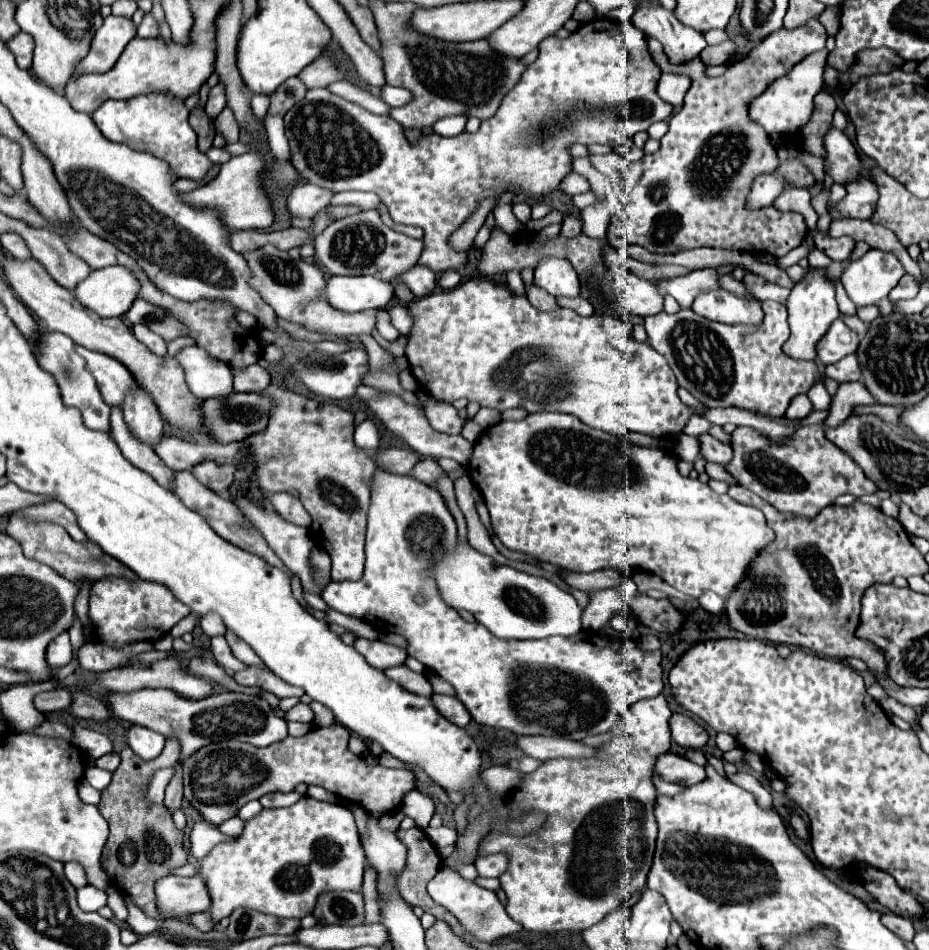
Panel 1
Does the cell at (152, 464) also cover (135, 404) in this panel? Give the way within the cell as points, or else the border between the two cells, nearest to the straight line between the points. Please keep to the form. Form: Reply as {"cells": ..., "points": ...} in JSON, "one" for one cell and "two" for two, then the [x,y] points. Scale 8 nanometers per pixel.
{"cells":"two","points":[[122,408],[123,418],[127,423],[130,433],[142,443],[154,448]]}

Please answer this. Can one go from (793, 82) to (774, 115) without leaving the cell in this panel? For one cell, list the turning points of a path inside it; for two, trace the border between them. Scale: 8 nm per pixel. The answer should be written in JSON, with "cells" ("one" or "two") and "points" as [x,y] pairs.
{"cells":"one","points":[[778,98]]}

